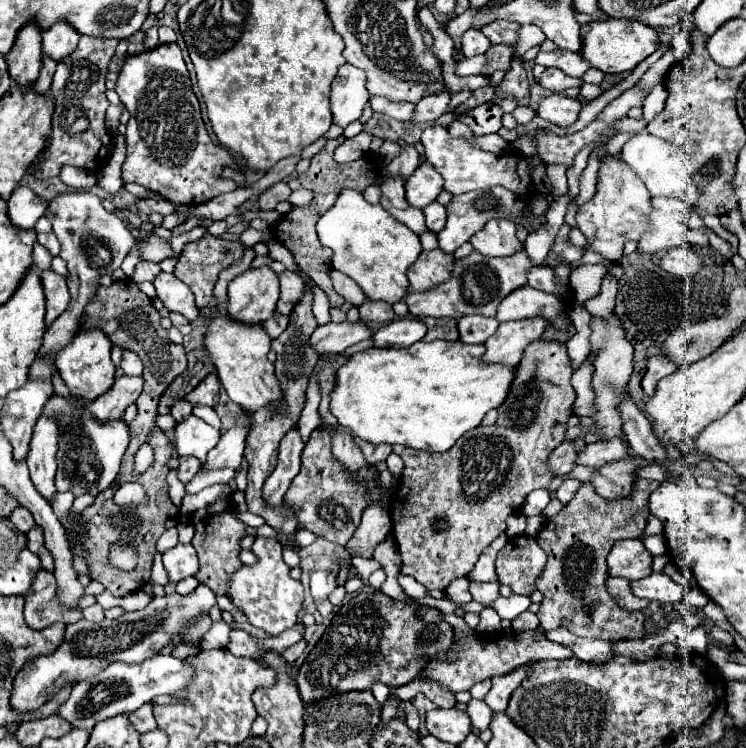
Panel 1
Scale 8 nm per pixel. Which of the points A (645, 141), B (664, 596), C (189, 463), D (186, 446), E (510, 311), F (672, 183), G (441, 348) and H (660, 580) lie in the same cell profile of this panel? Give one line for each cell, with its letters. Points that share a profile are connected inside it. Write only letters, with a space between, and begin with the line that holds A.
A F
B H
C
D
E
G

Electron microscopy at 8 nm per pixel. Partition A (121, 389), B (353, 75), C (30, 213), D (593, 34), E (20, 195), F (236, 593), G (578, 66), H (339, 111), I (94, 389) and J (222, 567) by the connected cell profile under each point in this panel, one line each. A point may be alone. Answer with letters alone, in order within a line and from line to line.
A
B H
C E
D
F
G
I
J

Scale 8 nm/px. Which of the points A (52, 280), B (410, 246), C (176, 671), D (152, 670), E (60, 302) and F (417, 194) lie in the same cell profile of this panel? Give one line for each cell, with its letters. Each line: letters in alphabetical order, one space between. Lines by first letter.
A E
B
C D
F

